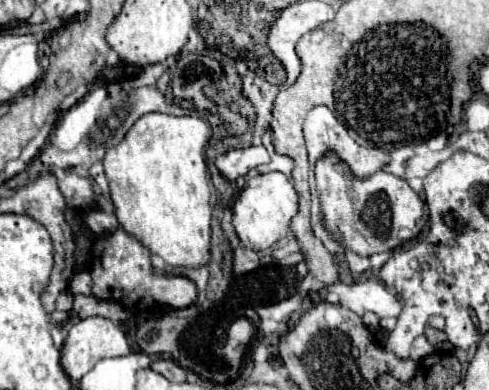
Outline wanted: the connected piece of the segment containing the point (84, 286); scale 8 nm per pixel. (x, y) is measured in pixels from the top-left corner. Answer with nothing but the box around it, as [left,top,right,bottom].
[70,270,92,296]

